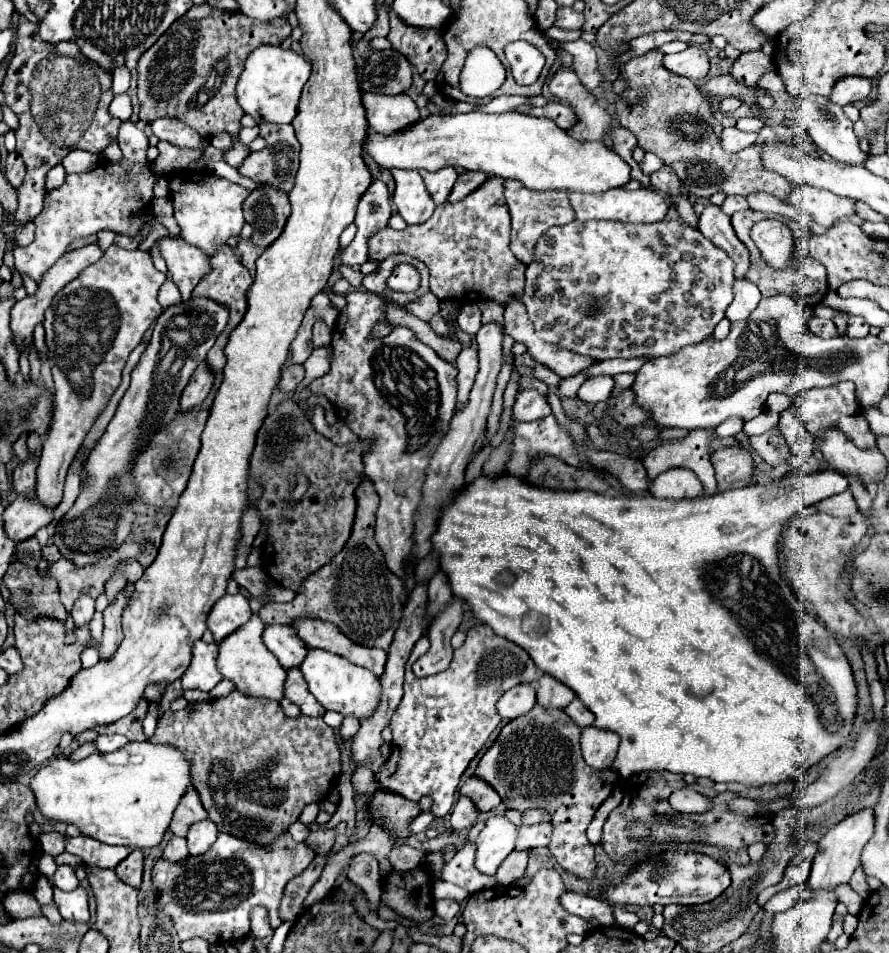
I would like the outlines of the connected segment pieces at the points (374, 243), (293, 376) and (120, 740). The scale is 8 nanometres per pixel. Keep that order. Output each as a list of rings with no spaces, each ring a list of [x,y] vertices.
[[[490,178],[476,192],[460,202],[436,206],[432,218],[406,230],[392,230],[390,226],[376,232],[368,242],[368,258],[382,262],[392,254],[408,254],[424,262],[430,270],[430,290],[438,300],[470,302],[494,300],[506,304],[510,298],[522,298],[524,268],[508,250],[510,244],[510,216],[504,200],[502,178]]]
[[[286,366],[278,386],[282,388],[282,392],[290,394],[292,390],[296,390],[296,386],[302,382],[302,378],[304,378],[304,366]]]
[[[106,734],[106,736],[98,736],[94,740],[94,744],[96,744],[98,752],[112,752],[112,750],[118,750],[124,744],[128,744],[128,738],[120,736],[120,734]]]

